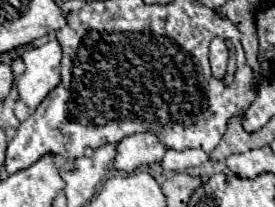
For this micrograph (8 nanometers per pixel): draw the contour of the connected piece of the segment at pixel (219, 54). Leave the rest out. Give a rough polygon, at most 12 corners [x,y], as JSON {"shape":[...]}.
{"shape":[[222,37],[210,43],[210,65],[214,77],[226,75],[228,49]]}

